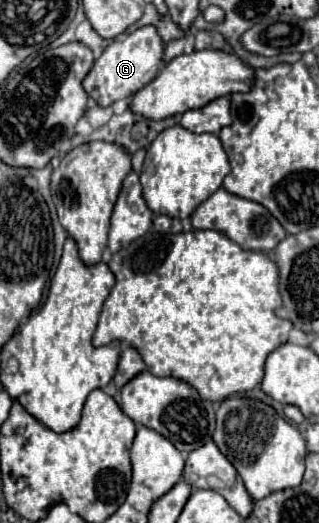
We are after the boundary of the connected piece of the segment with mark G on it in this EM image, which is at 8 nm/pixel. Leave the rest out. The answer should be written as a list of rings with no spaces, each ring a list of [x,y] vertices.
[[[152,25],[126,33],[114,39],[104,49],[102,57],[94,61],[92,69],[82,81],[82,87],[100,107],[110,107],[114,101],[140,91],[144,85],[148,85],[156,77],[156,73],[162,67],[162,51],[164,51],[164,43]]]

